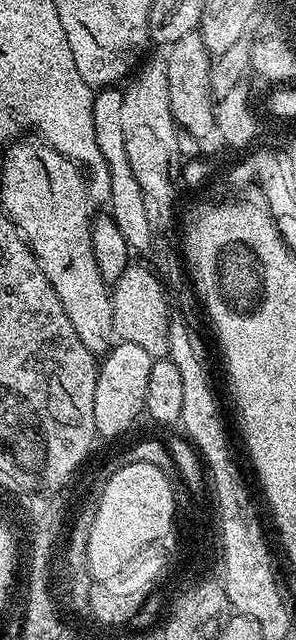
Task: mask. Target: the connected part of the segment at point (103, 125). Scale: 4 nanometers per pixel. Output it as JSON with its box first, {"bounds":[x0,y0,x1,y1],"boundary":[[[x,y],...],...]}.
{"bounds":[93,88,151,251],"boundary":[[[114,88],[100,89],[95,94],[93,128],[97,132],[97,146],[101,148],[101,156],[105,156],[111,177],[109,216],[117,224],[117,228],[121,228],[121,236],[125,236],[127,245],[132,251],[150,251],[151,229],[145,213],[145,198],[141,196],[141,186],[137,182],[137,176],[133,176],[133,168],[129,168],[129,156],[125,156],[125,135],[121,129],[121,102],[119,93]]]}

